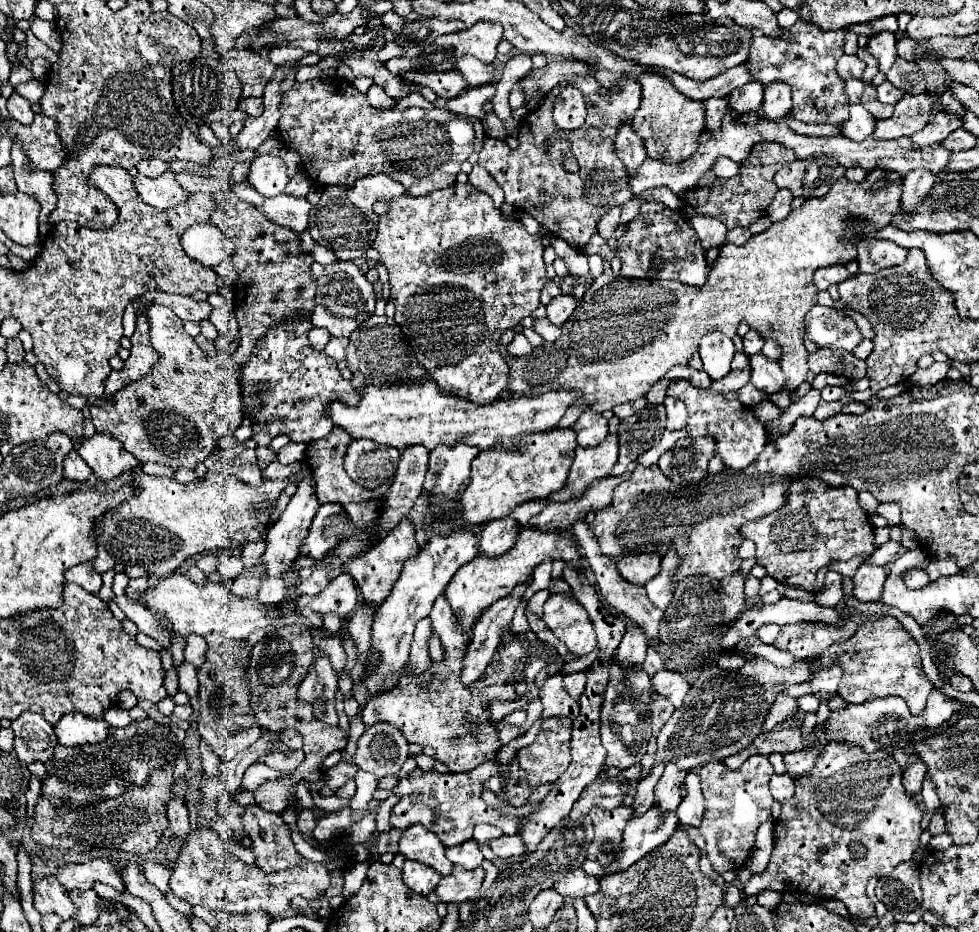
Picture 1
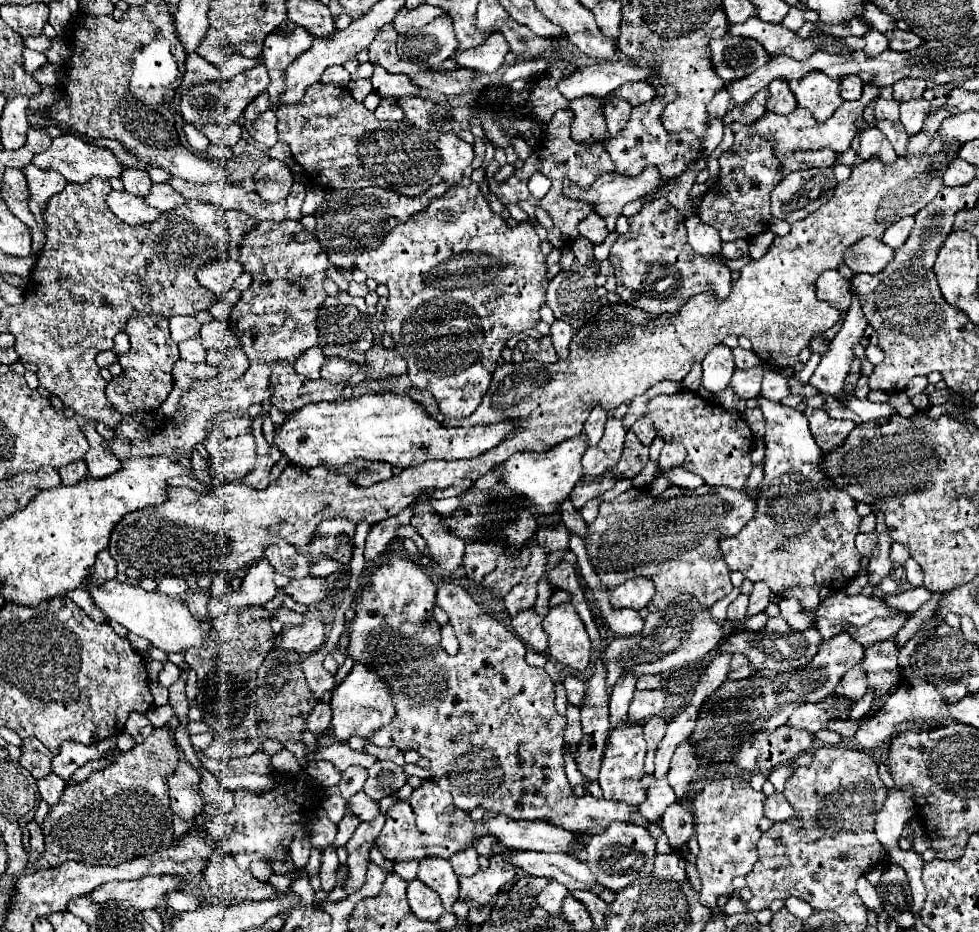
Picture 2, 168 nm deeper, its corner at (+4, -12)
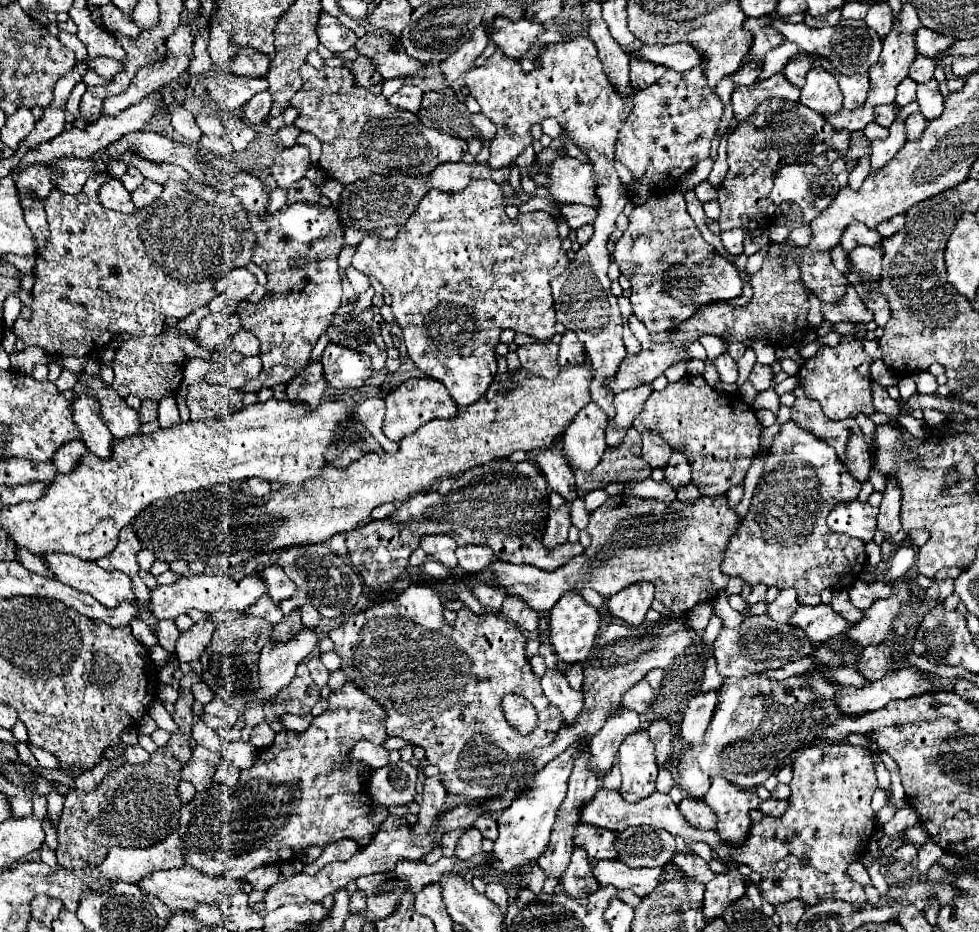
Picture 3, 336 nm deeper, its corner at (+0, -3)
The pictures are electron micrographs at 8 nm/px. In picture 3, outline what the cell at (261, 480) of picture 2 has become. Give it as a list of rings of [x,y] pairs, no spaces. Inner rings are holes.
[[[252,477],[252,479],[242,483],[242,491],[248,493],[248,495],[254,495],[254,497],[264,497],[270,491],[270,483],[264,481],[264,479]]]

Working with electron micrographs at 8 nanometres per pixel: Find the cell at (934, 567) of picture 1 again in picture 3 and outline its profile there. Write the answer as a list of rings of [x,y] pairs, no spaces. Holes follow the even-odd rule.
[[[874,581],[874,583],[854,583],[850,589],[850,601],[852,605],[856,605],[858,609],[868,609],[874,601],[878,599],[888,599],[892,595],[892,585],[890,583],[882,583],[882,581]]]

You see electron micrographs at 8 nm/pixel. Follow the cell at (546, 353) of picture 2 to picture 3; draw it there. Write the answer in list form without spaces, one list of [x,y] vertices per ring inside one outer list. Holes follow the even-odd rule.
[[[532,343],[518,347],[516,351],[521,365],[528,371],[534,371],[552,379],[558,375],[560,365],[558,364],[559,345],[556,343]]]

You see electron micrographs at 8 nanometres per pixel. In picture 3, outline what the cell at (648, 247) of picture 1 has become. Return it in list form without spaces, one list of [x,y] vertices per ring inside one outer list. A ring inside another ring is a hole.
[[[660,191],[650,195],[650,199],[630,213],[630,225],[624,231],[624,235],[616,241],[616,249],[612,253],[614,261],[620,265],[622,275],[630,281],[630,301],[634,315],[646,325],[648,331],[660,333],[666,329],[676,327],[678,323],[686,321],[690,315],[694,315],[698,305],[706,305],[712,301],[730,301],[738,295],[742,295],[742,279],[736,271],[736,267],[716,253],[712,245],[708,245],[696,223],[686,211],[686,201],[680,191]]]

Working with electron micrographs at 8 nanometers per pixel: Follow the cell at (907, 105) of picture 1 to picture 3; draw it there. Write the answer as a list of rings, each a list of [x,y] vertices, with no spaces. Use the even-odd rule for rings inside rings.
[[[930,79],[930,81],[918,85],[918,99],[916,99],[916,103],[920,105],[920,113],[926,119],[936,119],[942,113],[944,97],[942,97],[942,93],[938,89],[936,79]]]

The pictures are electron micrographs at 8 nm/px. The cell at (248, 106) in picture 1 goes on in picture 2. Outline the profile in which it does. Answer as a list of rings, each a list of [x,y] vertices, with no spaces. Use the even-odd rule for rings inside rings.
[[[266,110],[258,120],[254,120],[253,122],[247,121],[245,126],[248,134],[250,134],[258,144],[274,146],[274,144],[278,142],[276,124],[278,124],[276,112],[274,112],[274,110]]]

